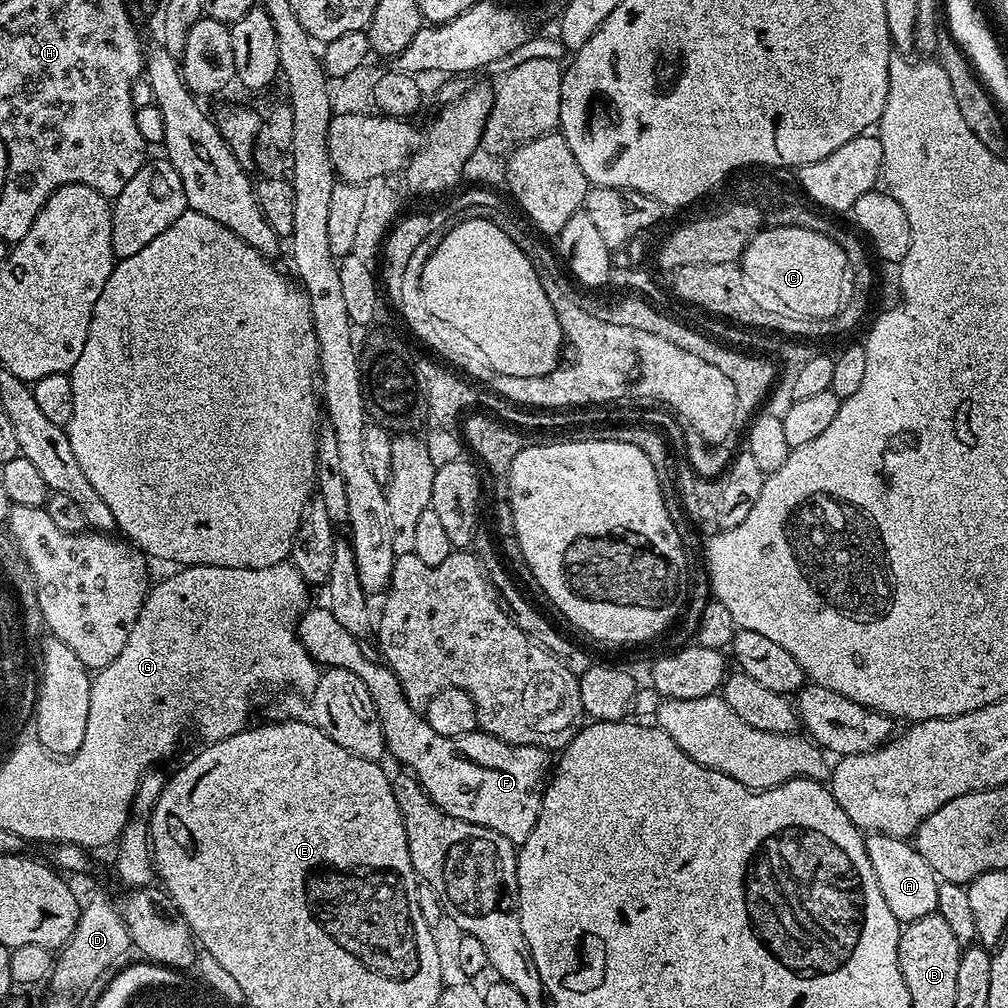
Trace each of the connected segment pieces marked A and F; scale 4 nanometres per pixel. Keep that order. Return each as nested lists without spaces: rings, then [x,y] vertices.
[[[874,832],[864,836],[864,845],[870,866],[874,866],[874,878],[878,878],[878,890],[882,890],[882,898],[886,898],[886,906],[890,906],[890,914],[894,914],[896,920],[907,922],[936,912],[940,880],[930,862],[918,854],[915,843]]]
[[[327,606],[311,608],[309,607],[299,617],[296,635],[299,636],[302,646],[312,655],[317,665],[348,670],[366,684],[381,722],[387,755],[389,757],[392,755],[398,763],[405,764],[408,767],[405,769],[415,776],[416,781],[426,790],[428,797],[446,814],[454,818],[462,818],[462,822],[474,822],[490,830],[498,830],[498,834],[510,838],[510,842],[514,845],[524,844],[526,838],[530,838],[530,830],[534,830],[538,822],[538,814],[542,810],[544,789],[550,779],[549,749],[525,744],[508,744],[504,740],[499,740],[479,730],[465,736],[438,734],[438,730],[434,730],[434,726],[430,726],[427,719],[421,713],[414,711],[410,702],[406,702],[406,694],[402,694],[402,686],[387,664],[379,659],[371,660],[364,653],[365,645],[362,641],[354,634],[350,634],[350,630],[345,630],[334,619],[334,614],[330,614]]]

